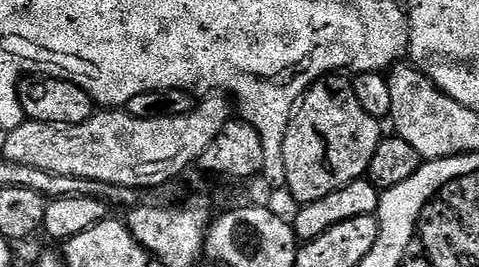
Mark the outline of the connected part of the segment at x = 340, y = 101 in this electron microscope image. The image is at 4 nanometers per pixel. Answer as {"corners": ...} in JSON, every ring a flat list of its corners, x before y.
{"corners":[[329,75,318,78,293,108,292,118,286,127,286,139,282,143,282,163,286,171,284,185,289,195,296,200,295,204,302,206,314,203,314,199,322,199,330,195,330,191,346,187,346,183,361,180,368,172,370,159,374,159,374,151,378,151,382,136,380,125,377,118,362,111,358,98,354,96,352,82,347,76]]}

